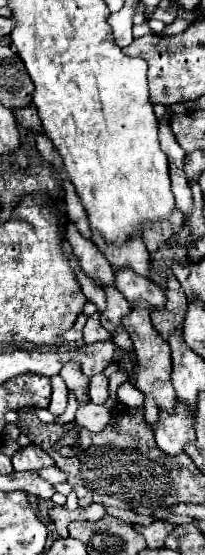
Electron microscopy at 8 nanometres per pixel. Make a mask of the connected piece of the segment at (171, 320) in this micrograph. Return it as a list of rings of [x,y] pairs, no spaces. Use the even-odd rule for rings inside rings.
[[[170,276],[166,298],[166,310],[162,310],[162,314],[150,314],[152,324],[164,342],[168,342],[174,332],[182,332],[188,310],[188,298],[182,294],[182,288],[174,276]]]

